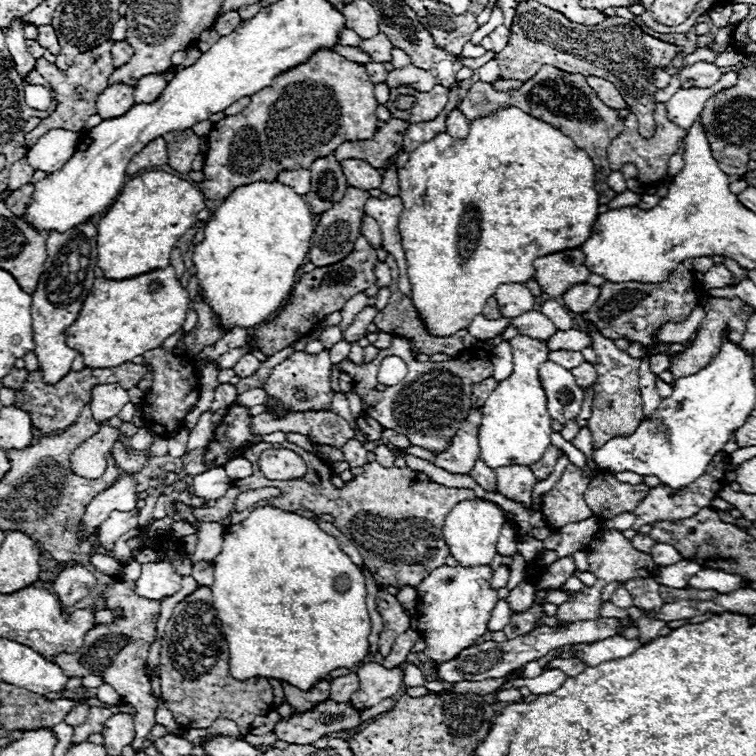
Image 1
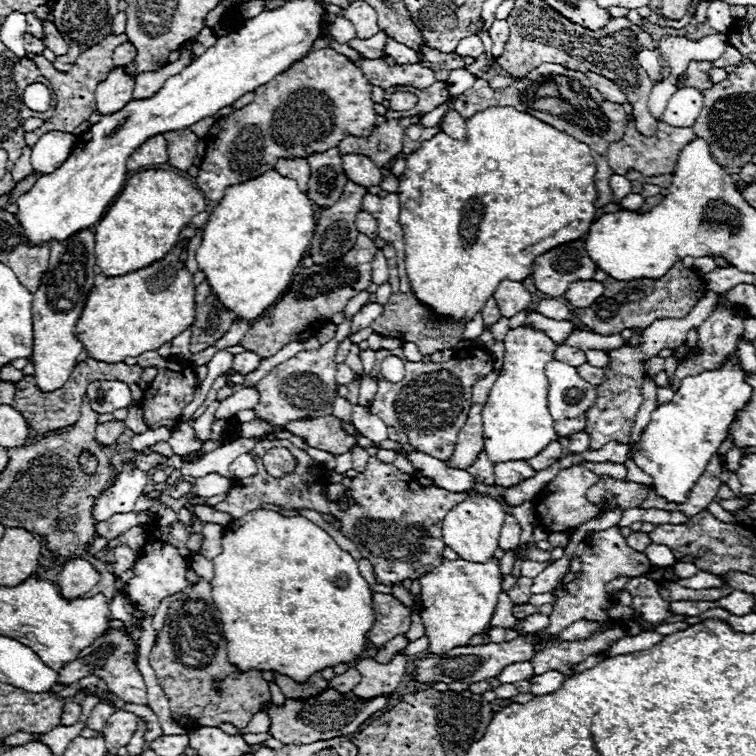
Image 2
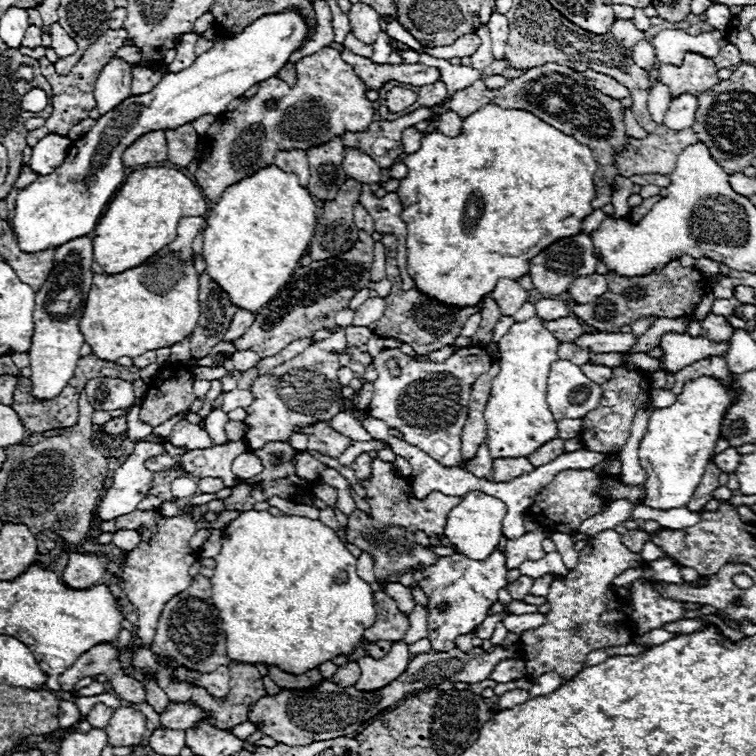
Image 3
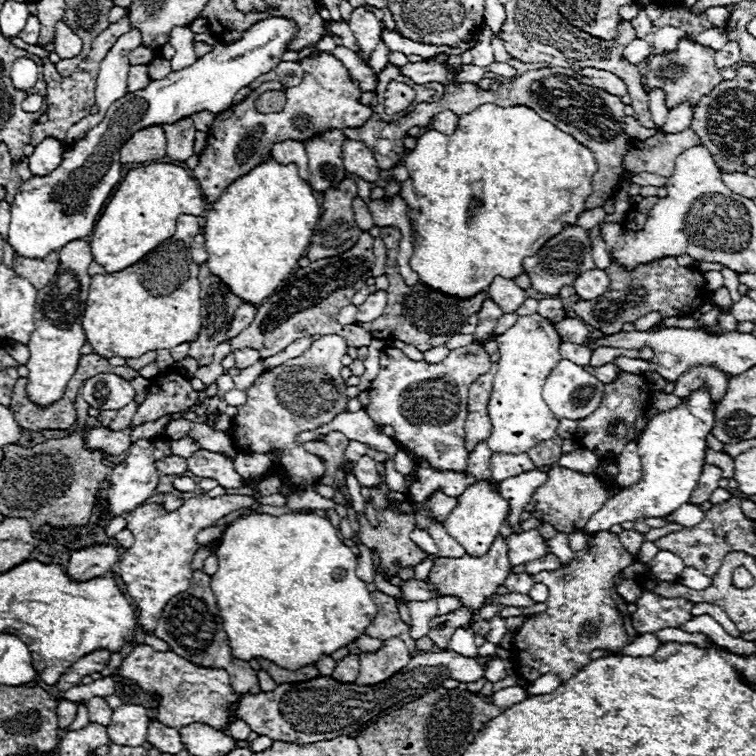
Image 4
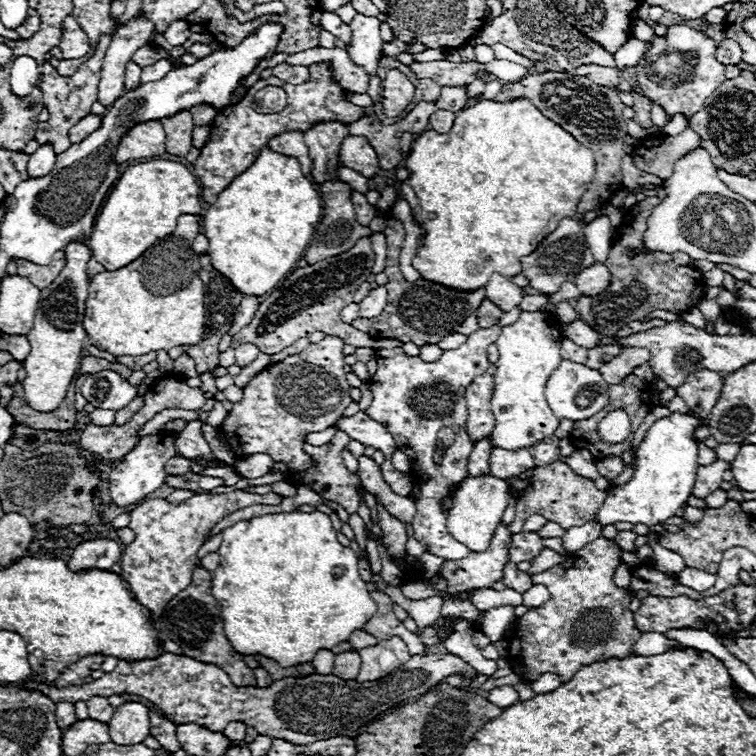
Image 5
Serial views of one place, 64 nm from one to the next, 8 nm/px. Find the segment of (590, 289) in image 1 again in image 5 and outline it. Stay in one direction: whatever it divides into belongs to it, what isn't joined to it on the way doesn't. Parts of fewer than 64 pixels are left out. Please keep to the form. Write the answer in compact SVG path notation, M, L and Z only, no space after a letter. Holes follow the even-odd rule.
M592 264L592 268L586 268L576 276L574 284L584 296L596 296L608 288L610 272L604 264Z

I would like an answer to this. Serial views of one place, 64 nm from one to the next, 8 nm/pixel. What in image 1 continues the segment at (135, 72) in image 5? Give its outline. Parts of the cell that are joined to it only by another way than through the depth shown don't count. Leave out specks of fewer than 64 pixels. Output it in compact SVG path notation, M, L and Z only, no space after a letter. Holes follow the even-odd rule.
M168 72L160 74L160 76L144 76L138 80L138 86L134 88L134 102L136 104L150 104L152 100L156 100L164 88L166 88L166 76Z

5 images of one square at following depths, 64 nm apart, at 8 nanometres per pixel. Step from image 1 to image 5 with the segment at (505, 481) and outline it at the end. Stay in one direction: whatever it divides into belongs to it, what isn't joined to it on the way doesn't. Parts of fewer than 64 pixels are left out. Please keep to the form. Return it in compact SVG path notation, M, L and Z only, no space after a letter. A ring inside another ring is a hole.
M492 448L492 456L490 456L490 474L492 476L506 480L506 478L518 476L530 468L536 468L536 464L528 450L508 452L508 450L500 450L500 448Z

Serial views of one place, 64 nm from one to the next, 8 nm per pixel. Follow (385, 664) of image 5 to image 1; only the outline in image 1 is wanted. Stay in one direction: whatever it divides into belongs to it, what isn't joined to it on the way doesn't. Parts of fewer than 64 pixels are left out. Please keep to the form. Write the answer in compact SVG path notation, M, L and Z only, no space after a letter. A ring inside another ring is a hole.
M364 662L360 664L360 668L356 668L356 674L360 678L360 686L350 700L356 710L368 710L376 706L380 700L392 698L404 686L402 668L390 670L376 662Z

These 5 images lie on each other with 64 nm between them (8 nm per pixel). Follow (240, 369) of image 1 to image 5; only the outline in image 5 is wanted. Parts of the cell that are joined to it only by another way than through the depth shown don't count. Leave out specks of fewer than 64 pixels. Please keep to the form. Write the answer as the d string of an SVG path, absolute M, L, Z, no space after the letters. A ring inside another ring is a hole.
M242 344L242 346L236 348L236 364L238 364L240 368L244 368L244 366L248 366L252 360L256 360L258 354L260 354L260 350L258 350L256 346L252 346L252 344Z

